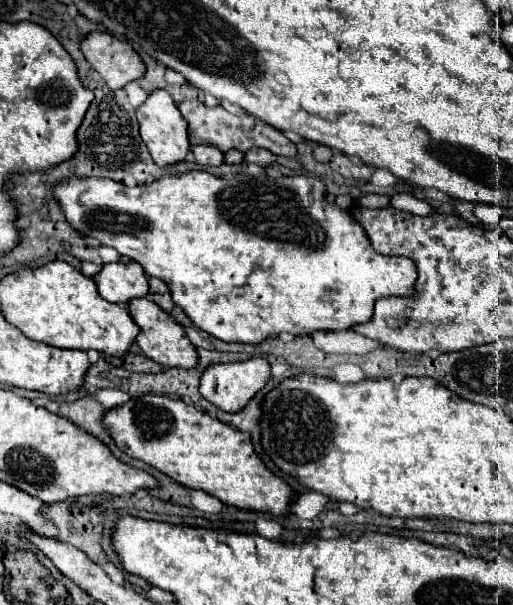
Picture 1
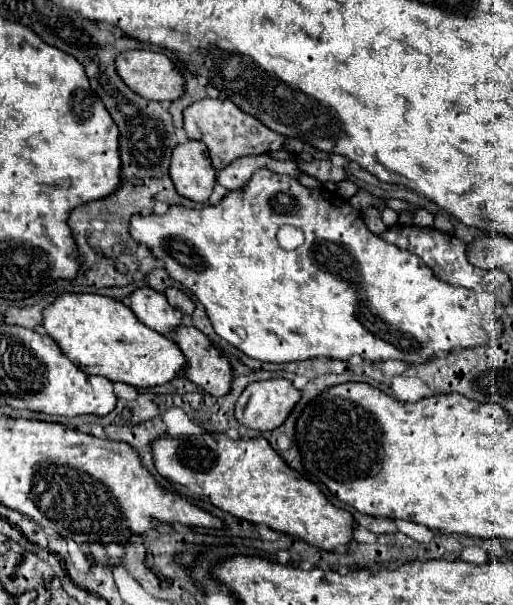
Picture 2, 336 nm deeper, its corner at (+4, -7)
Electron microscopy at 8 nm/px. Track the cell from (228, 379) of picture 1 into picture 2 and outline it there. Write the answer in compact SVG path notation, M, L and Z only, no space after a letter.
M288 379L250 383L236 401L234 417L250 429L272 431L282 425L298 399L300 391Z

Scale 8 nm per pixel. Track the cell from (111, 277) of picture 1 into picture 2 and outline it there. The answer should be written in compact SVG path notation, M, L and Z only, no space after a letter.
M142 287L130 293L130 309L138 321L148 325L158 333L172 333L180 325L178 311L166 303L166 295L158 293L150 287Z

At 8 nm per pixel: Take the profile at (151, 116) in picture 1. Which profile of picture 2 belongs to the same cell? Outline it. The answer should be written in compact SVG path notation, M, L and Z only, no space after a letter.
M188 139L172 149L170 179L176 191L196 203L208 201L216 183L216 171L206 157L206 145L196 139Z

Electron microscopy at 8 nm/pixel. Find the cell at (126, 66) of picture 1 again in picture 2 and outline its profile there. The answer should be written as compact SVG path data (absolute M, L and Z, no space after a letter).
M124 51L116 57L116 71L134 93L148 101L174 101L184 89L178 67L158 51Z

